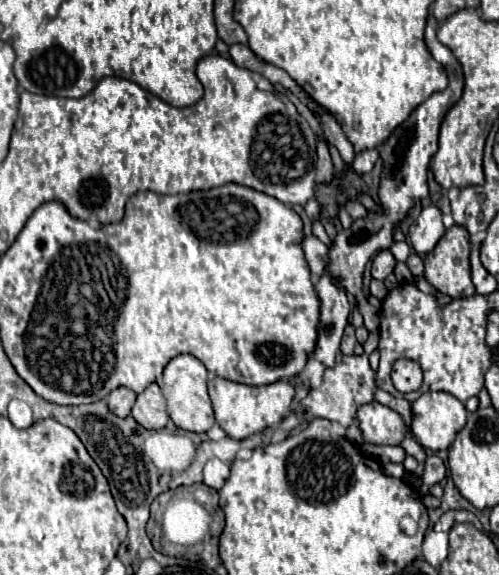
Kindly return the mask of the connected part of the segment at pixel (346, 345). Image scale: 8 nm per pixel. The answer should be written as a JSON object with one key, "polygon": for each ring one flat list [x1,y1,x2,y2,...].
{"polygon":[[347,324,345,328,345,334,343,334,343,340,341,340,341,352,343,354,353,354,353,348,355,348,355,326,353,324]]}

